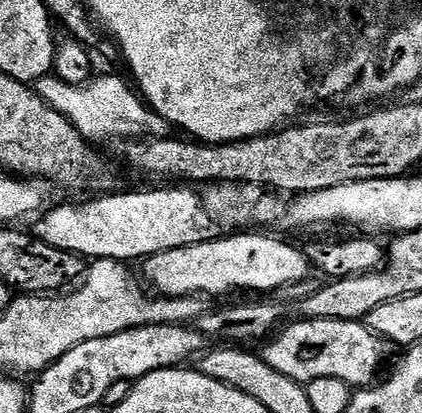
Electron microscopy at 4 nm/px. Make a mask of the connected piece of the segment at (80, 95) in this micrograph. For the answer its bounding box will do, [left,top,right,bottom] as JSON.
[36,75,172,143]

